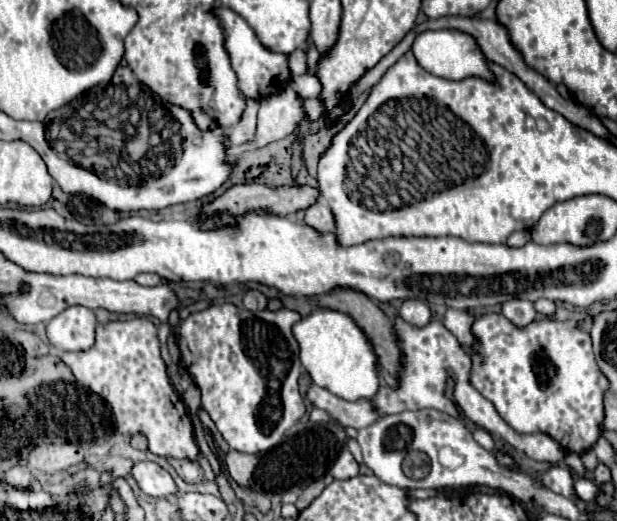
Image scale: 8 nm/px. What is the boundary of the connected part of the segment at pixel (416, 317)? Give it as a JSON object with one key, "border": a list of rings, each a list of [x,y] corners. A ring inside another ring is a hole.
{"border":[[[405,300],[399,314],[405,322],[409,322],[411,326],[417,326],[417,328],[423,328],[431,322],[431,310],[421,300]]]}

